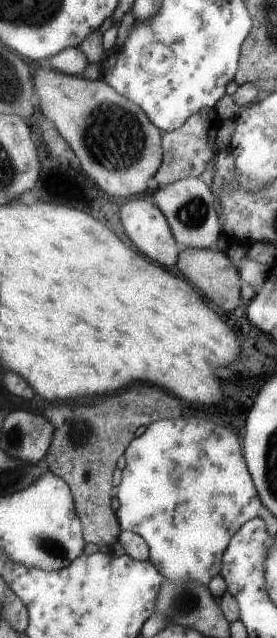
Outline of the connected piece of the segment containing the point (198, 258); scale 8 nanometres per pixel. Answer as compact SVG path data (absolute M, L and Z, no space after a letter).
M185 248L180 252L176 266L185 279L196 286L196 289L202 291L204 297L207 297L214 307L232 311L240 301L239 271L236 271L232 264L226 255L222 255L222 252L210 251L208 248Z

